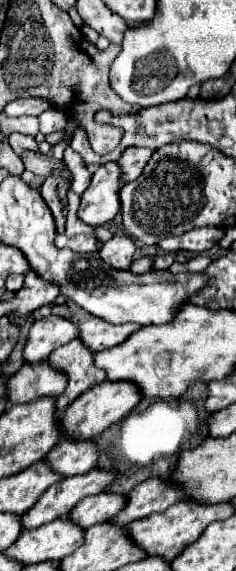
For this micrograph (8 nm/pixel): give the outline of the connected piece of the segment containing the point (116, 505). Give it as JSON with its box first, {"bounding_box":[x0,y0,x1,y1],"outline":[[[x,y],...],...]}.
{"bounding_box":[68,491,126,529],"outline":[[[104,491],[94,497],[82,499],[68,517],[86,529],[96,523],[104,523],[104,521],[114,519],[114,515],[118,515],[118,511],[122,511],[122,507],[126,507],[124,495]]]}

